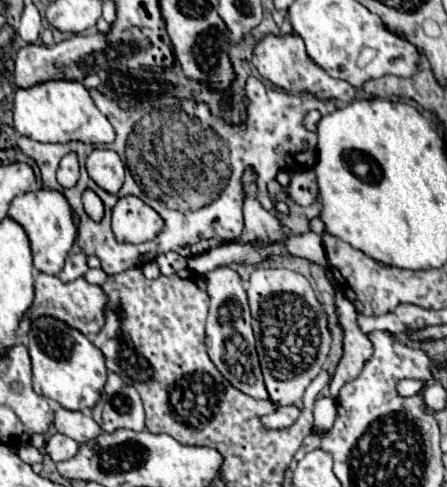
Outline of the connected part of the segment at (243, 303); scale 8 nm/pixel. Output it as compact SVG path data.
M217 267L217 271L209 271L205 275L207 293L209 293L209 315L207 315L207 355L213 365L221 371L221 375L239 391L255 399L269 399L255 351L255 337L251 329L251 311L247 303L245 289L241 285L241 277L237 271L229 267Z

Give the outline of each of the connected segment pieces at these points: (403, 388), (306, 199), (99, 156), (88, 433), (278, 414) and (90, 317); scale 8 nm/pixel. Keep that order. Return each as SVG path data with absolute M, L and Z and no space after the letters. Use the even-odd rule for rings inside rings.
M405 379L405 381L401 381L401 383L397 385L397 391L399 391L403 397L411 397L411 395L415 395L421 387L423 387L423 383L421 383L421 381Z
M311 169L295 173L293 179L291 179L291 183L287 187L283 187L283 191L287 193L289 199L293 199L295 203L299 203L303 207L311 205L317 199L317 195L319 195L315 173Z
M95 149L87 157L89 177L105 191L117 193L125 178L125 164L121 157L111 149Z
M61 407L59 411L55 411L53 425L57 427L59 433L75 439L77 443L87 443L89 439L101 435L101 427L93 421L91 415L83 411L69 411Z
M279 407L275 413L265 415L265 417L263 417L263 423L265 423L269 429L285 429L285 427L289 427L297 417L299 417L299 409L297 409L297 407Z
M37 273L35 275L35 299L33 299L29 311L25 311L25 315L17 327L17 337L27 335L31 321L37 317L43 317L43 315L51 315L55 319L61 319L85 335L97 333L97 331L101 331L101 327L105 323L105 303L107 303L105 291L99 285L87 283L85 277L75 279L71 283L61 283L61 279L57 275Z

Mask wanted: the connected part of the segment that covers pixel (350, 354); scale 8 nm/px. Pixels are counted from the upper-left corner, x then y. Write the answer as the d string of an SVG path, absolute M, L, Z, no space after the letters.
M335 289L335 311L339 317L339 327L343 331L343 355L339 359L337 369L333 371L329 389L331 389L331 397L335 399L339 389L355 379L363 367L363 363L371 357L373 353L373 345L367 339L367 335L361 333L359 325L357 325L357 311L351 305L351 301L343 295L341 289Z

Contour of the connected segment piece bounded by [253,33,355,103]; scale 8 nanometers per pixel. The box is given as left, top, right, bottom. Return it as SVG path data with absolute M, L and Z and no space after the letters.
M287 33L287 35L263 35L261 41L255 45L253 49L253 65L257 67L259 75L267 81L271 81L275 87L289 91L289 93L313 93L319 99L325 101L339 101L339 103L351 103L355 99L355 87L349 85L343 79L333 79L329 77L321 67L317 67L303 45L303 39L295 33Z

